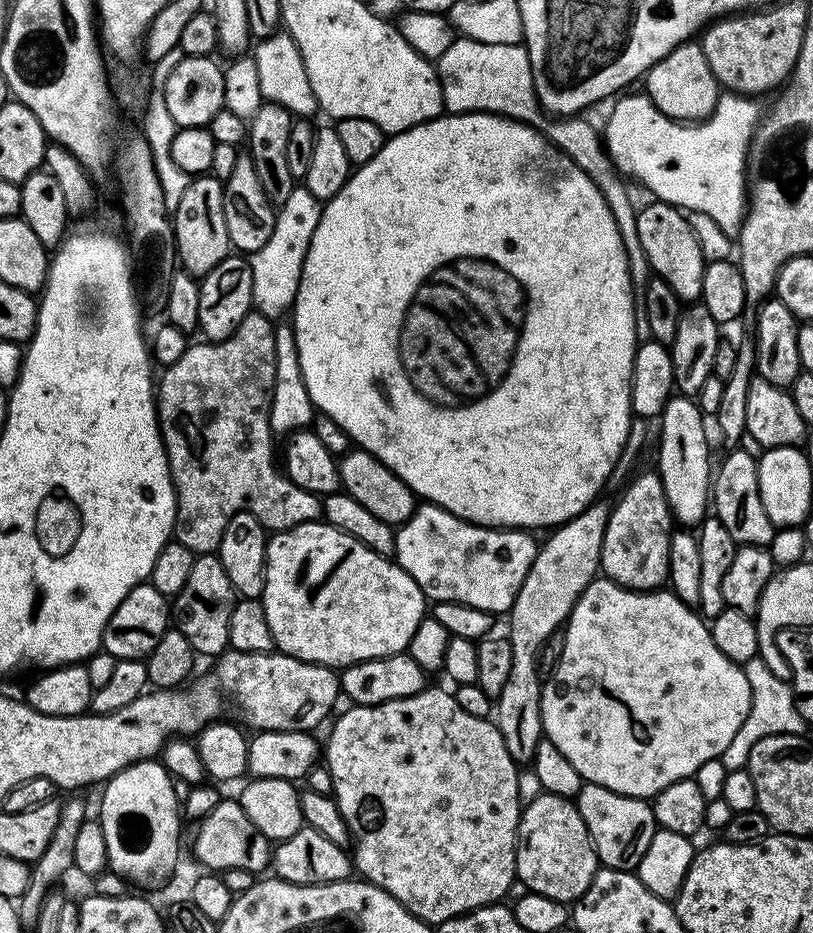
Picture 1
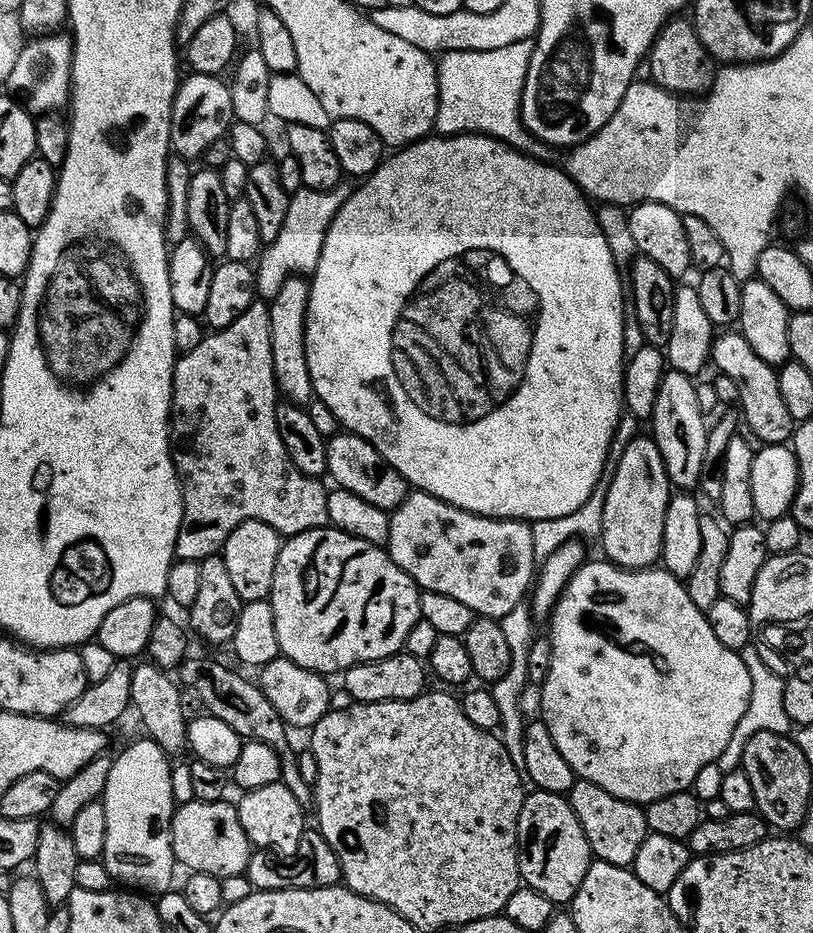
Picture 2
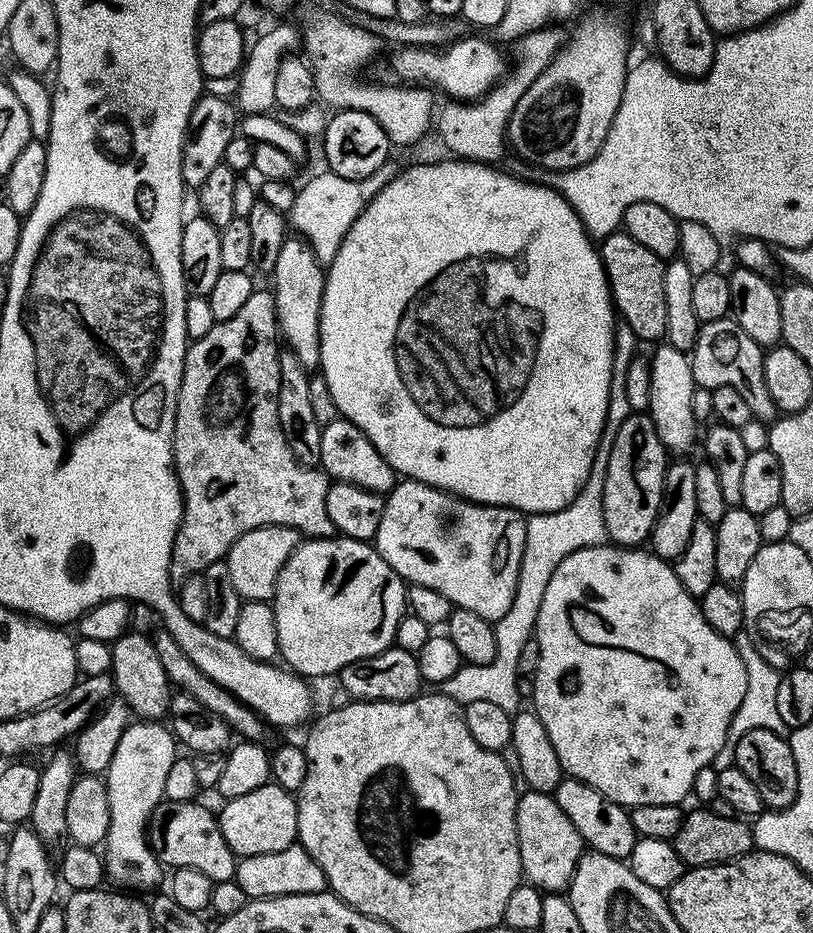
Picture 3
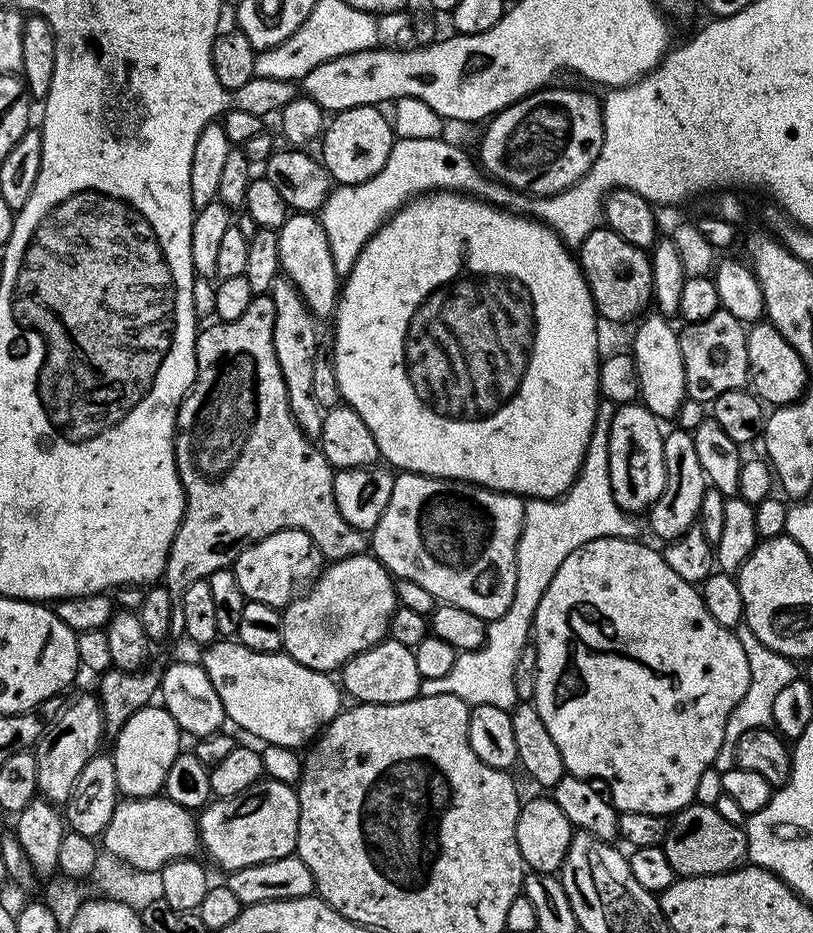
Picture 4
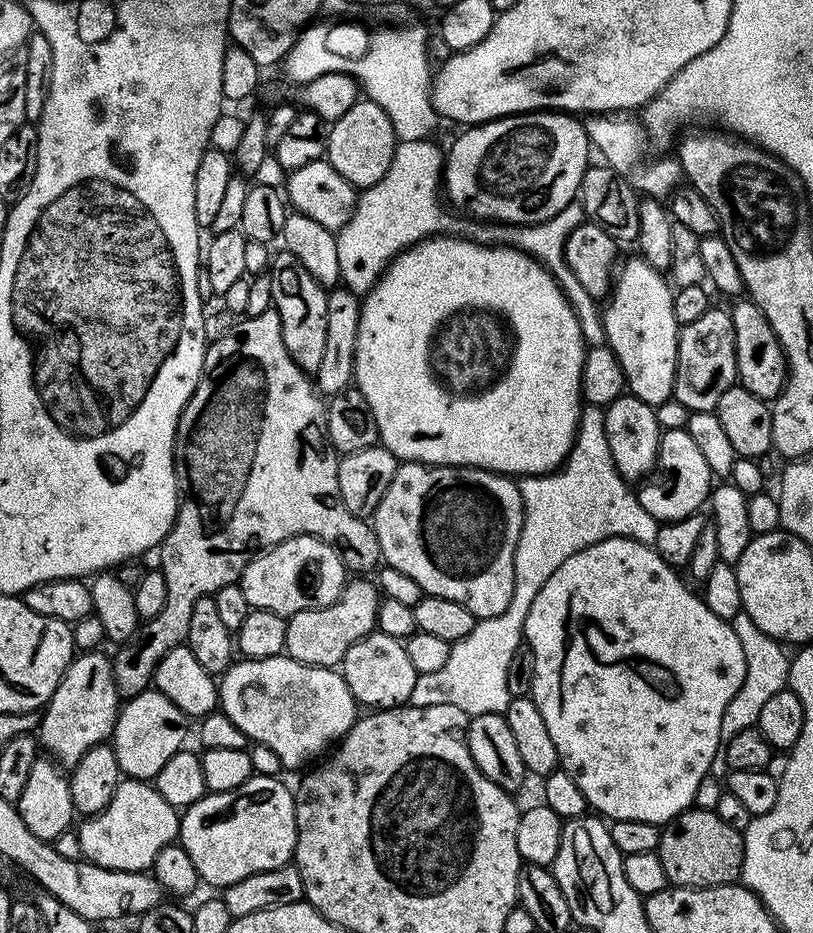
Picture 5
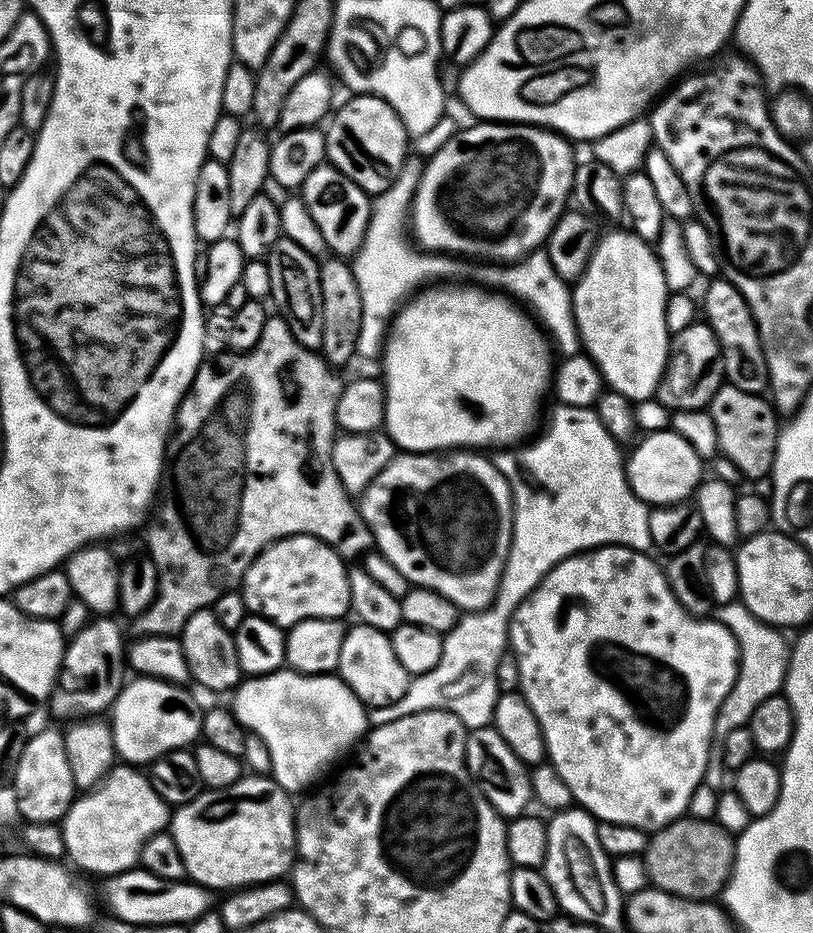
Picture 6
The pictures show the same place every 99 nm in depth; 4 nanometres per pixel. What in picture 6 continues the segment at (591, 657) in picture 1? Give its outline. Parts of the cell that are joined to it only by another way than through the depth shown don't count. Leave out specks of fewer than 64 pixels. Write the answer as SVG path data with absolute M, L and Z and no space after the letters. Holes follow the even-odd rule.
M605 544L602 548L592 548L590 555L592 560L598 567L604 568L604 572L572 572L573 559L568 557L562 562L558 563L543 577L539 586L526 599L519 604L512 616L509 624L509 641L511 647L519 657L520 676L522 678L520 684L520 692L527 703L534 710L535 716L542 726L544 741L546 742L548 754L547 759L550 761L552 767L558 770L562 778L566 782L566 786L570 786L572 791L572 799L584 811L592 813L597 821L606 824L625 824L626 826L634 826L635 828L642 828L645 830L655 830L663 828L665 824L669 824L672 820L681 819L689 811L688 803L692 800L692 795L696 792L696 787L702 784L708 771L708 762L710 759L710 749L712 746L712 731L714 730L714 722L716 721L716 711L722 706L722 702L726 698L726 694L730 694L730 686L734 686L736 681L736 670L740 663L740 648L736 645L734 634L730 634L730 630L726 630L726 626L720 624L719 619L716 618L701 618L692 616L686 609L684 609L678 602L678 598L674 598L674 594L668 585L668 579L664 577L664 569L658 563L655 564L651 560L651 555L643 552L635 552L633 548L624 548L621 544Z

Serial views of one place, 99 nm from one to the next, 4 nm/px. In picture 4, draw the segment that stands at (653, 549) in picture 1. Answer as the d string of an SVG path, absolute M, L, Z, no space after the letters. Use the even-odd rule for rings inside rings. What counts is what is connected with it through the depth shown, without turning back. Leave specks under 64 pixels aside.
M633 402L619 405L610 422L610 486L614 502L624 512L647 513L662 494L667 482L665 464L665 433L660 432L662 420L644 403Z

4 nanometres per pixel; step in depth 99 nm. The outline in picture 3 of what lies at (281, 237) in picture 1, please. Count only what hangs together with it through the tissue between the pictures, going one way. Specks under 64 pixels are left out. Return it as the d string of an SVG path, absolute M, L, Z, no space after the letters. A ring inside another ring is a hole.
M386 163L377 172L361 180L342 178L327 170L321 170L317 176L310 177L304 185L299 185L290 213L291 223L296 223L300 231L297 233L306 238L313 248L320 250L324 244L324 224L336 224L340 220L339 231L348 232L361 210L391 182L394 175L392 167L391 163Z

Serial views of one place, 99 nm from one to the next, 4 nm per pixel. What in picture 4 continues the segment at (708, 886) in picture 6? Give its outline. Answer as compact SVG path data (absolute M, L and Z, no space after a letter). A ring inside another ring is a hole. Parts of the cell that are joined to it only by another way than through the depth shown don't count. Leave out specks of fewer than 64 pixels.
M693 802L671 821L663 849L677 877L723 876L733 868L745 863L748 855L748 833L732 820L727 820L716 808L708 804ZM676 820L676 821L675 821Z

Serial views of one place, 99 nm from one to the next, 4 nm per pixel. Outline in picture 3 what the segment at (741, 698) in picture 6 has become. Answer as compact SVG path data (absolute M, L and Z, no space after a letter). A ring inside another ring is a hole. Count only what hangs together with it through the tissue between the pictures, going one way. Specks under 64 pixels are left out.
M741 634L735 637L734 643L742 658L742 666L746 666L746 694L742 694L742 706L738 706L726 742L716 755L714 761L716 772L721 772L735 765L736 743L738 738L742 738L742 734L750 734L750 730L770 730L774 734L787 737L790 732L786 722L782 722L782 717L778 714L778 682L782 675L781 669L776 669L771 664L773 661L760 653L760 647L756 645L751 636Z

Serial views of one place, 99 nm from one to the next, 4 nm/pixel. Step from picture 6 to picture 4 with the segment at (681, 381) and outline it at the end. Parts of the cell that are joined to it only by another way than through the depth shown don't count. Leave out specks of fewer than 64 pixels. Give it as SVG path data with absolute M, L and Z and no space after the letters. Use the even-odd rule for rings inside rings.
M723 310L710 314L702 322L684 324L679 329L682 363L685 366L685 390L687 399L711 402L726 390L747 389L748 359L746 326L734 314Z

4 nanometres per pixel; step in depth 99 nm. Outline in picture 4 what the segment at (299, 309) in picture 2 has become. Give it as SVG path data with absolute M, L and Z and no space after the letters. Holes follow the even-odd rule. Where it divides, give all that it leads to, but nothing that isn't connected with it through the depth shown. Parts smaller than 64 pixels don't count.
M296 212L289 215L288 220L276 232L276 236L279 271L299 290L313 316L335 317L336 304L340 301L342 291L342 276L334 266L330 242L319 219L306 212Z

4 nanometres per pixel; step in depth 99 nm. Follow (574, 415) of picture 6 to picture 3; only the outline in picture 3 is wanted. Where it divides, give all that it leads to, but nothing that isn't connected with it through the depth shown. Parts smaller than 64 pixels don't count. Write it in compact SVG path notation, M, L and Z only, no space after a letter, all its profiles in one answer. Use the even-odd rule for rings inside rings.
M623 322L614 328L612 345L612 377L610 378L610 398L608 413L604 423L604 433L600 436L600 445L596 447L596 457L592 463L592 472L584 489L573 498L568 505L557 512L538 512L527 517L526 546L522 554L522 566L518 570L518 586L514 590L514 602L510 602L510 610L495 621L497 636L497 658L489 665L465 663L452 678L442 685L443 695L455 700L463 706L470 702L495 702L502 710L510 713L521 711L520 704L520 659L524 656L524 647L533 639L538 610L542 610L542 598L546 595L546 586L550 586L550 578L554 578L554 570L570 554L583 548L591 548L593 544L602 544L609 539L607 522L604 520L604 475L610 462L610 450L614 446L614 438L618 434L618 426L627 416L632 415L630 398L626 398L626 370L630 370L630 362L637 359L638 341L634 330Z

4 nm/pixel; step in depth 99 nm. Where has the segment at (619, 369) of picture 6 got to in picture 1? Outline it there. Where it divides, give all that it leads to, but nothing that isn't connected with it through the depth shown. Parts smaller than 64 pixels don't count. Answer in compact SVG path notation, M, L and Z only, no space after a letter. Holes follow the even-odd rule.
M683 394L673 395L663 408L660 423L660 446L656 472L663 482L668 508L675 523L680 526L696 526L707 515L712 487L710 449L703 434L703 413L700 406Z

